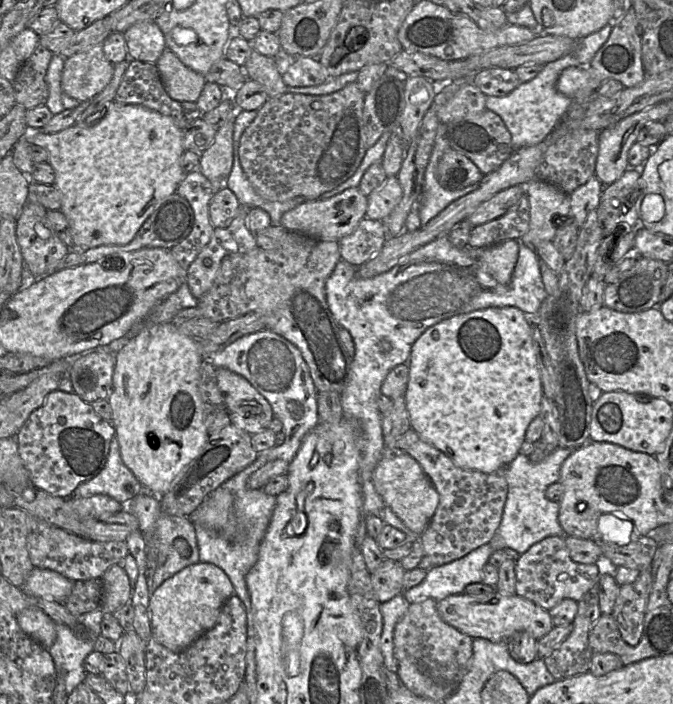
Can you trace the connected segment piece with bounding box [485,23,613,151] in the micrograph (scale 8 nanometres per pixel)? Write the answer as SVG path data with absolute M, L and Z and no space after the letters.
M605 25L602 29L586 37L575 40L571 53L543 66L540 73L527 82L520 83L512 92L503 97L486 96L485 108L496 113L504 122L511 134L513 151L521 147L533 146L544 141L563 118L574 101L556 89L556 82L561 72L568 67L587 66L596 52L608 40L613 25Z

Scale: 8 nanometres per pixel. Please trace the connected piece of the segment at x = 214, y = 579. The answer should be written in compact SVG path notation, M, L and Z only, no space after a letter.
M198 562L183 568L165 580L149 597L153 637L172 652L184 651L216 625L223 604L232 595L232 583L214 564Z

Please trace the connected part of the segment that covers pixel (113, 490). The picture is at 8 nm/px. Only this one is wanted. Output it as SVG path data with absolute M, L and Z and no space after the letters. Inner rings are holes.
M114 435L103 468L93 478L78 485L68 498L104 494L122 503L140 493L141 487L141 483L123 463L118 440Z

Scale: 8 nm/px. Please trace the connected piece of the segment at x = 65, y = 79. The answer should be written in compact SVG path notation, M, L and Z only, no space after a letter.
M102 44L78 52L65 59L61 74L61 89L80 102L100 93L113 75L113 64L103 52Z

